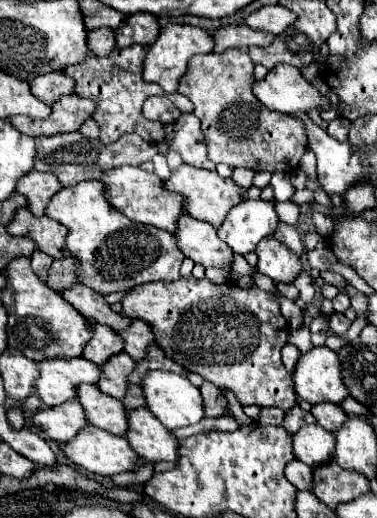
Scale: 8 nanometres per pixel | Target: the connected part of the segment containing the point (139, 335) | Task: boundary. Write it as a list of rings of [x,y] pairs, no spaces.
[[[132,320],[126,330],[118,330],[118,336],[124,342],[124,352],[134,360],[142,360],[144,348],[148,348],[148,344],[154,344],[152,330],[142,320]]]

